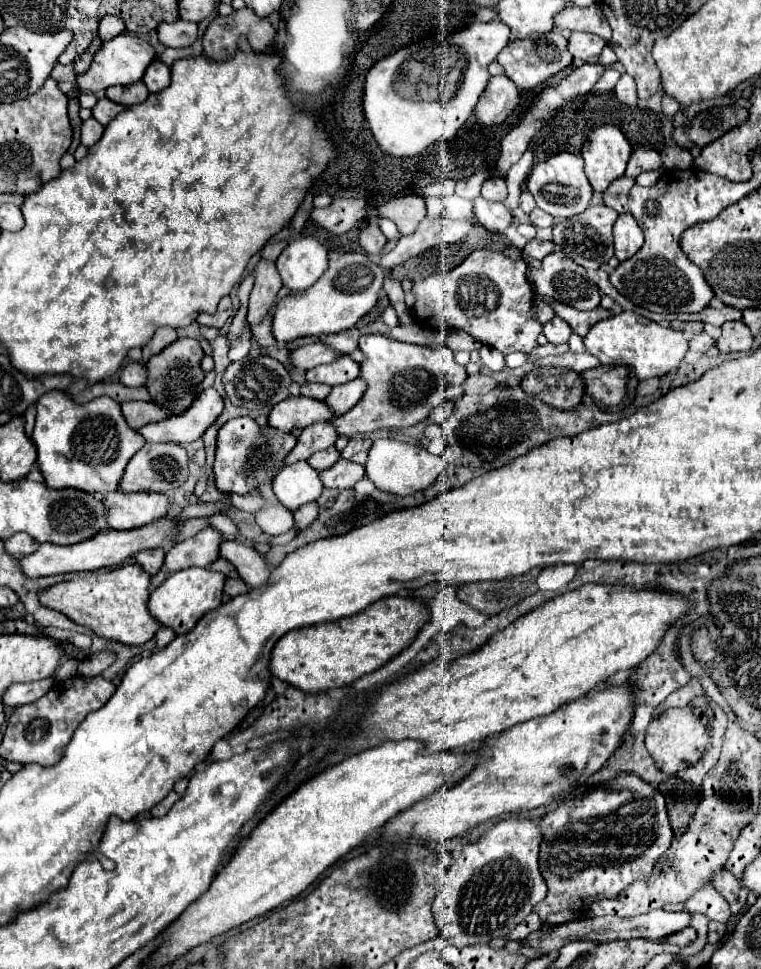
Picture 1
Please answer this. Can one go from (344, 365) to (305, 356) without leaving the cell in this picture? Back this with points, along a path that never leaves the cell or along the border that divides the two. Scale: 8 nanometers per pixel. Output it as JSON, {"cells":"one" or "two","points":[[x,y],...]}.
{"cells":"two","points":[[306,372],[318,365],[331,363],[339,357],[339,354]]}

